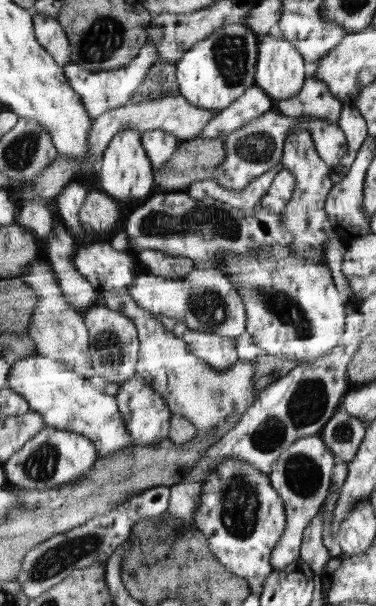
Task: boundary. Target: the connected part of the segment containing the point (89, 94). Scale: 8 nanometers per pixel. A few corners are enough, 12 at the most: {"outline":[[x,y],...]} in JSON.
{"outline":[[148,42],[124,68],[64,65],[91,117],[130,102],[159,59]]}

